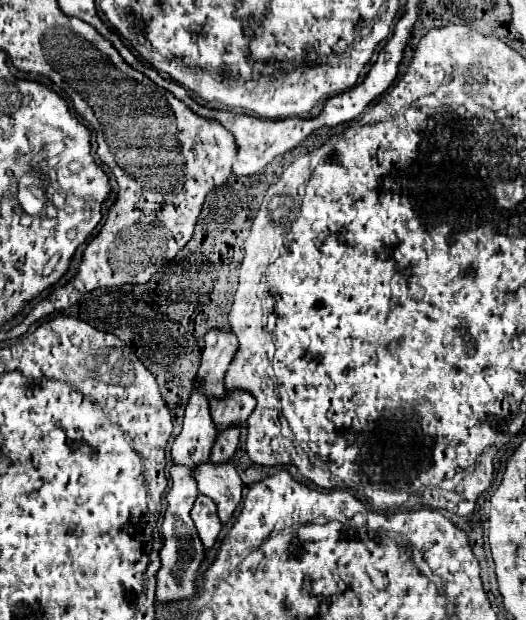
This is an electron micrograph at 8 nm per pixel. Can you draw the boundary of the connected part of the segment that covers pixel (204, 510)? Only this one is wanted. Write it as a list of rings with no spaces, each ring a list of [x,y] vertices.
[[[198,496],[196,502],[194,502],[194,508],[192,508],[192,520],[198,528],[198,536],[202,540],[202,546],[204,550],[210,550],[220,534],[220,520],[218,520],[218,514],[216,514],[216,506],[214,502],[208,498],[208,496]]]

